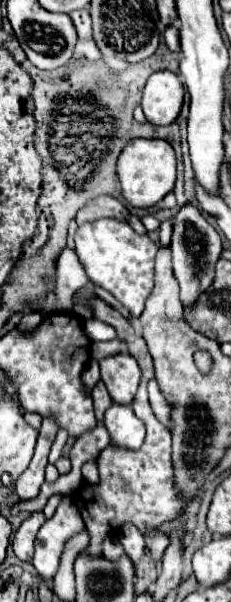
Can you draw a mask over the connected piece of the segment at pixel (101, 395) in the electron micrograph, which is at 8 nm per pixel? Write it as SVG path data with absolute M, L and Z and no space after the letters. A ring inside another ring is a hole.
M99 381L99 383L93 387L91 395L93 395L95 417L98 423L102 423L104 420L105 409L109 409L109 407L113 405L113 399L109 397L109 393L107 393L103 381Z

